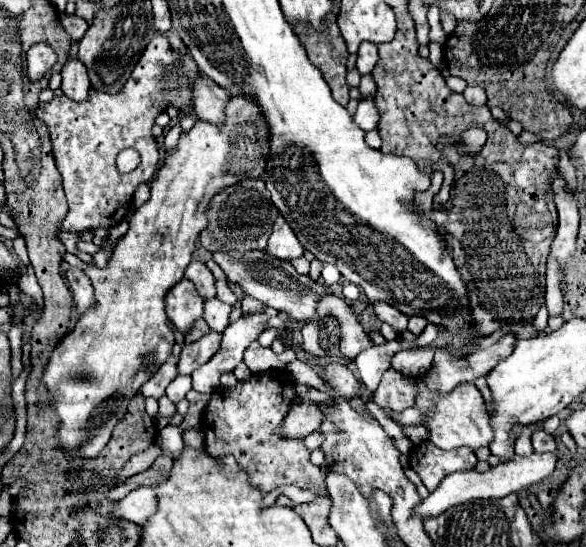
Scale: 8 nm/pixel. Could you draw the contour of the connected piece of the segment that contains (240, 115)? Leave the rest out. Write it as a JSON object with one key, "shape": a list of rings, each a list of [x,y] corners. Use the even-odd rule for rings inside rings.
{"shape":[[[231,95],[225,107],[225,123],[221,127],[199,119],[191,127],[191,131],[183,133],[179,137],[179,143],[167,153],[165,165],[151,181],[151,197],[129,217],[129,231],[117,241],[109,263],[103,269],[85,269],[95,287],[95,307],[93,311],[87,311],[75,323],[75,329],[65,335],[65,339],[55,347],[43,375],[45,385],[55,397],[53,409],[61,417],[57,437],[61,439],[61,447],[67,453],[97,457],[101,449],[109,443],[111,431],[117,421],[123,419],[135,391],[171,355],[171,347],[175,341],[163,307],[165,295],[177,281],[183,279],[183,273],[191,263],[195,241],[199,233],[207,227],[205,211],[211,205],[211,197],[215,193],[221,193],[221,189],[239,183],[241,179],[261,177],[265,173],[267,157],[269,127],[265,127],[265,119],[261,119],[261,107],[257,107],[257,103],[249,103],[249,99],[241,99],[241,95]],[[77,371],[87,375],[75,379]]]}

